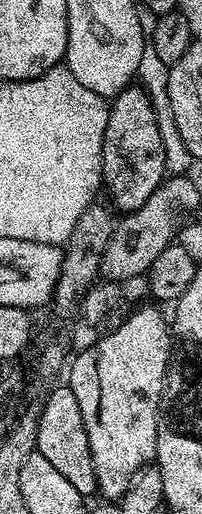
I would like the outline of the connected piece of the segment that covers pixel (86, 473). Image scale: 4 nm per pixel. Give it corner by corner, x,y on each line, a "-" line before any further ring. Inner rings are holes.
68,386
58,388
46,401
41,401
38,414
38,446
37,455
48,458
51,466
84,498
90,498
98,492
96,470
90,453
88,434
84,426
84,418
80,414
80,402
76,402
76,394

